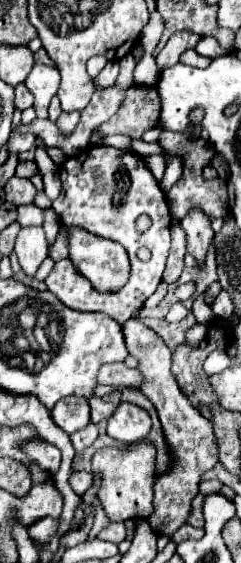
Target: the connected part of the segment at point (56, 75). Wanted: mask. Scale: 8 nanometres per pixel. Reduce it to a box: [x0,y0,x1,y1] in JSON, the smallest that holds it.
[26,64,60,118]

